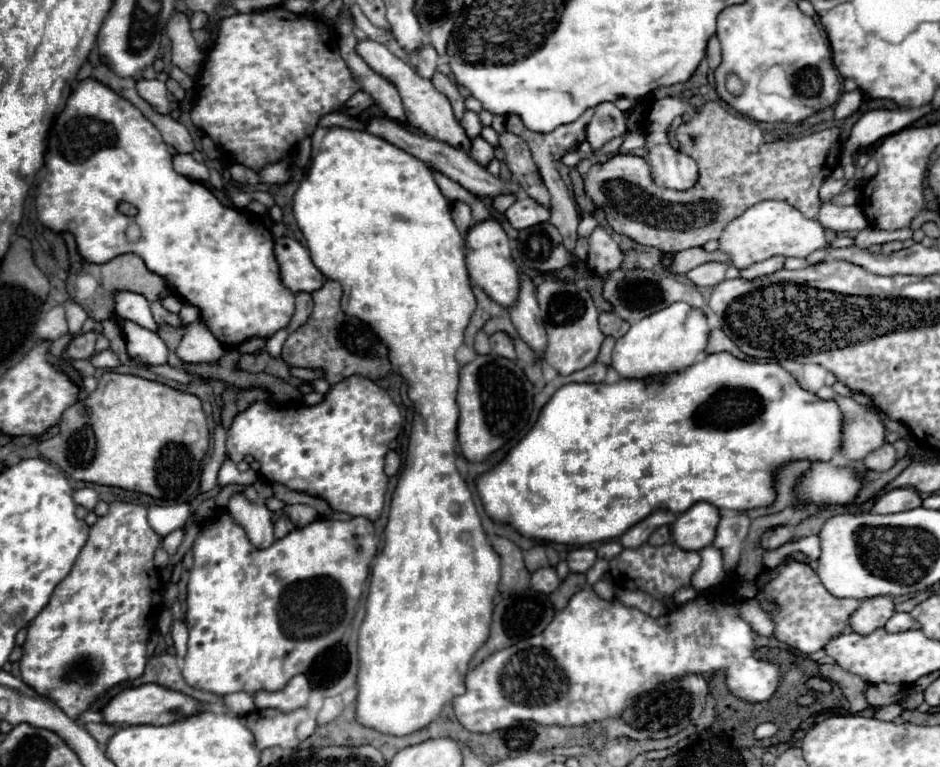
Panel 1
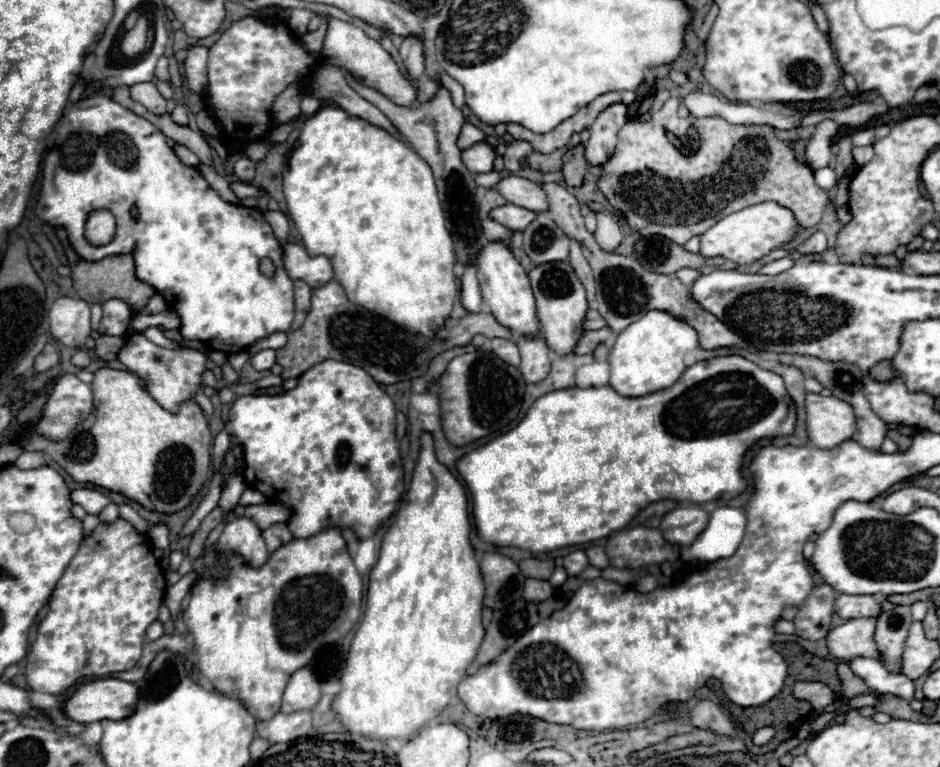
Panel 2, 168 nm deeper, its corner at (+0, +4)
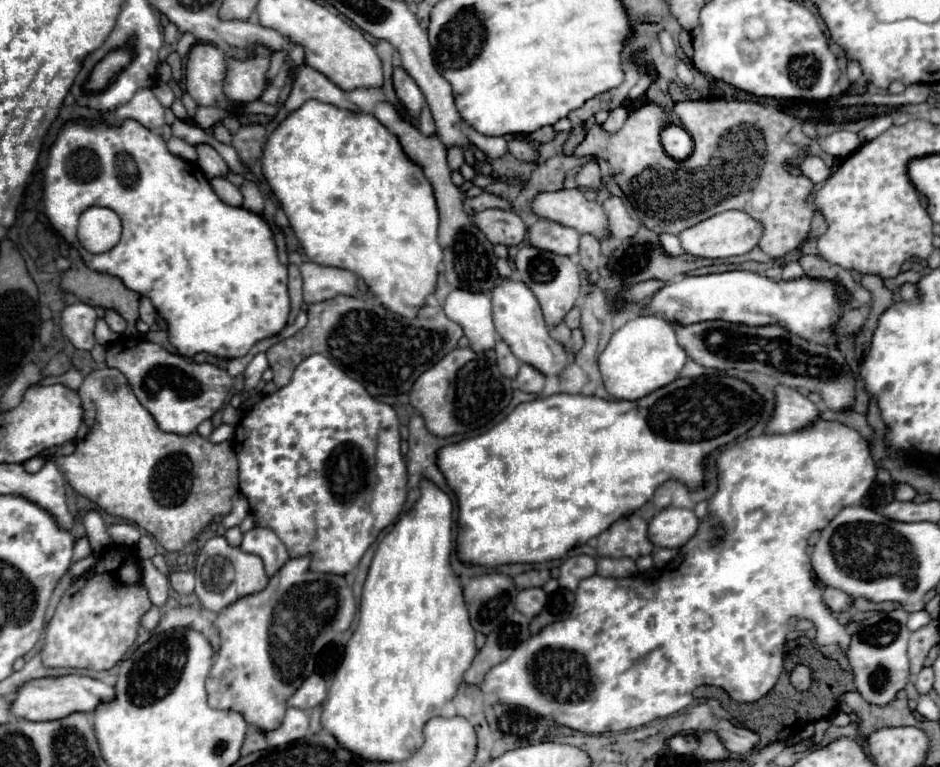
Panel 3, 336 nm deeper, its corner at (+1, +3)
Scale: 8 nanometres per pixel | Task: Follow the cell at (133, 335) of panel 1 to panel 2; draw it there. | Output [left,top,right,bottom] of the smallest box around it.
[117,334,205,412]

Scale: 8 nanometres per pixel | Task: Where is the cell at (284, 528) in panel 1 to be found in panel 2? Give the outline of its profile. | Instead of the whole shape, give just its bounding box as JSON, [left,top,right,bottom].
[261,522,293,552]

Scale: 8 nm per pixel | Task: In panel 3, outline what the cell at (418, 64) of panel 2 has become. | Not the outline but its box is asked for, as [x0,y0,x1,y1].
[394,67,426,117]

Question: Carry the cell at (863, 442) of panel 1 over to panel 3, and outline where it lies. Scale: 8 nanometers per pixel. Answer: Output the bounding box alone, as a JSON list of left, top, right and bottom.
[770,385,820,433]

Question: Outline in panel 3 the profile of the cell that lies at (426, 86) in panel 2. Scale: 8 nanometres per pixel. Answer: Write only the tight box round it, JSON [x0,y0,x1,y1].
[418,105,434,135]

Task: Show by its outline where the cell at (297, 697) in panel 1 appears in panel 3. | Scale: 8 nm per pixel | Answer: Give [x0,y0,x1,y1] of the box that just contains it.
[288,675,326,709]

